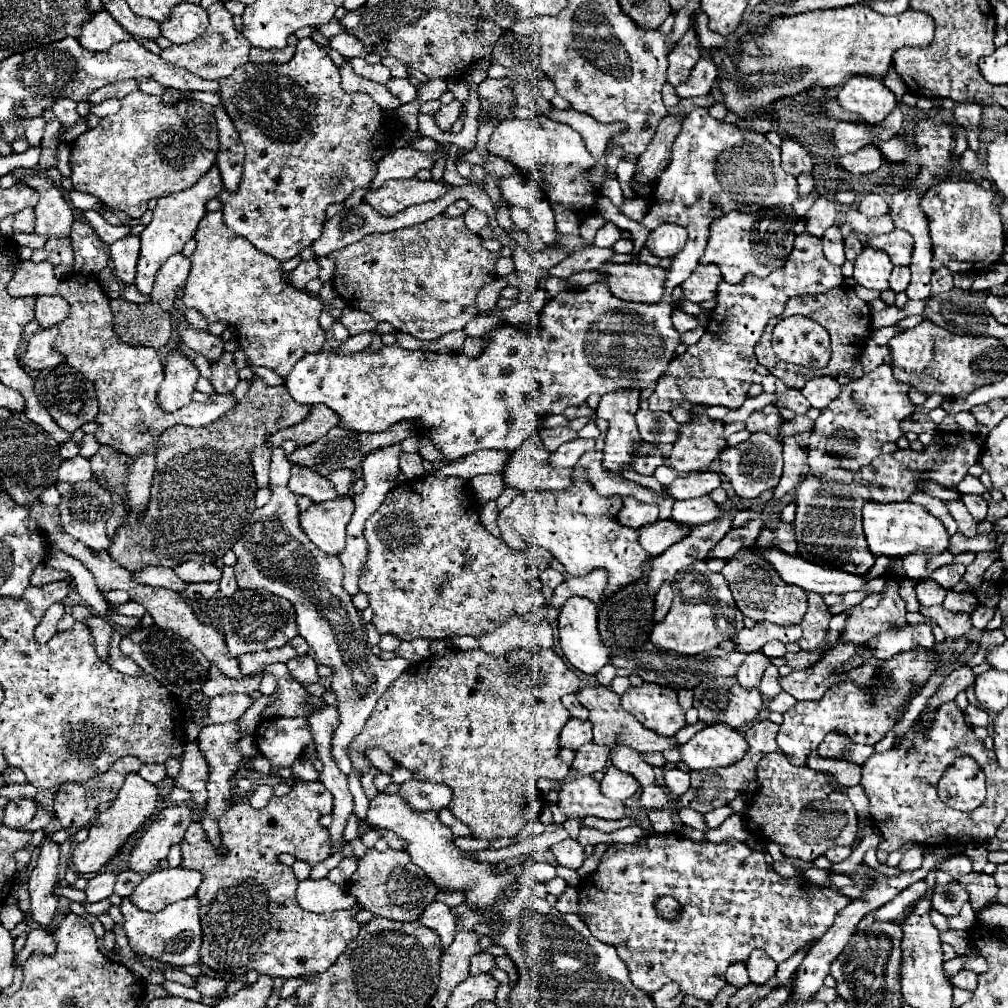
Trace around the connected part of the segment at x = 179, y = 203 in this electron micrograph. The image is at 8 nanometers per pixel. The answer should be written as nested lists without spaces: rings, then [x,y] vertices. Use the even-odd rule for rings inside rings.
[[[211,166],[211,170],[191,188],[183,190],[183,192],[173,192],[167,196],[161,196],[157,200],[157,208],[153,210],[153,220],[149,226],[145,226],[143,234],[141,234],[141,254],[139,254],[139,266],[137,266],[137,280],[135,286],[143,292],[149,294],[153,290],[153,280],[155,274],[159,272],[159,268],[165,264],[165,260],[177,252],[183,250],[185,242],[189,242],[195,232],[197,232],[197,224],[201,222],[201,218],[207,214],[207,202],[217,198],[217,194],[221,194],[223,190],[223,182],[221,182],[221,174],[217,170],[217,166]]]

